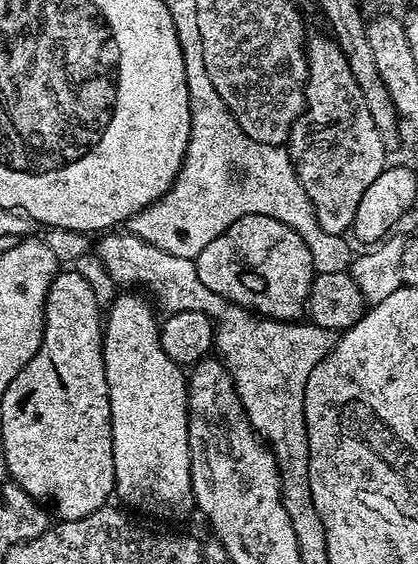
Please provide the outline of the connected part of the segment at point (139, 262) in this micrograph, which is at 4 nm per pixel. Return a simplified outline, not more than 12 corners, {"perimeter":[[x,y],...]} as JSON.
{"perimeter":[[127,231],[94,253],[165,314],[215,321],[244,413],[287,483],[308,476],[304,388],[335,332],[210,291],[191,257]]}

